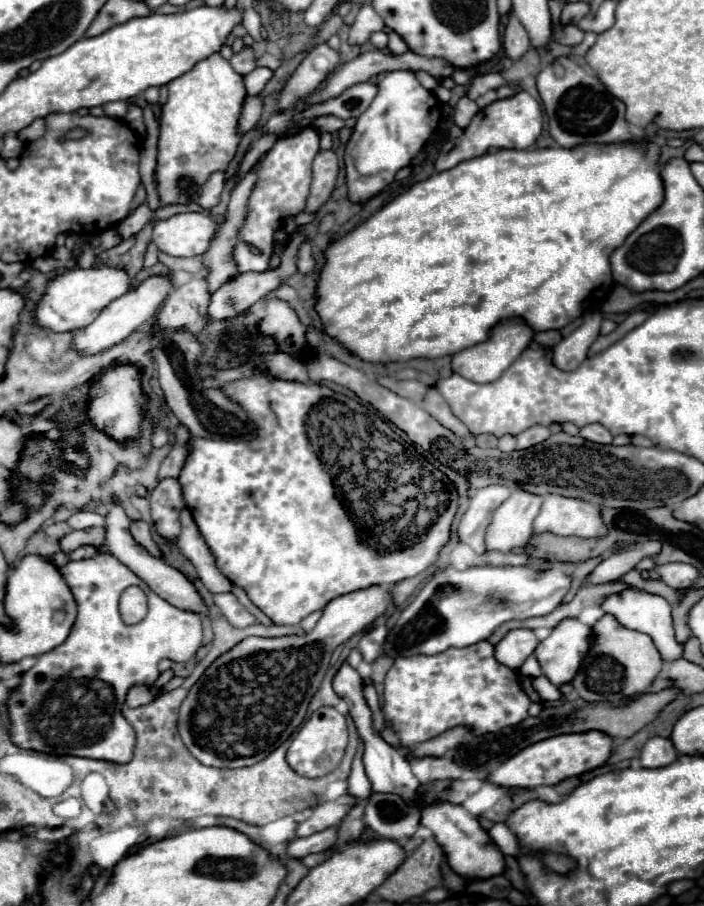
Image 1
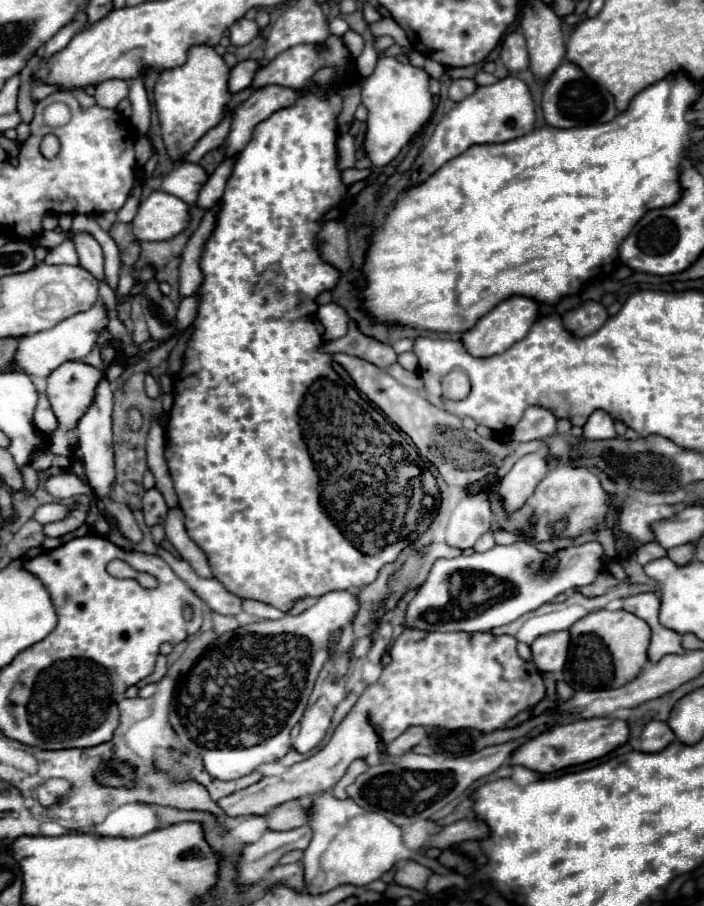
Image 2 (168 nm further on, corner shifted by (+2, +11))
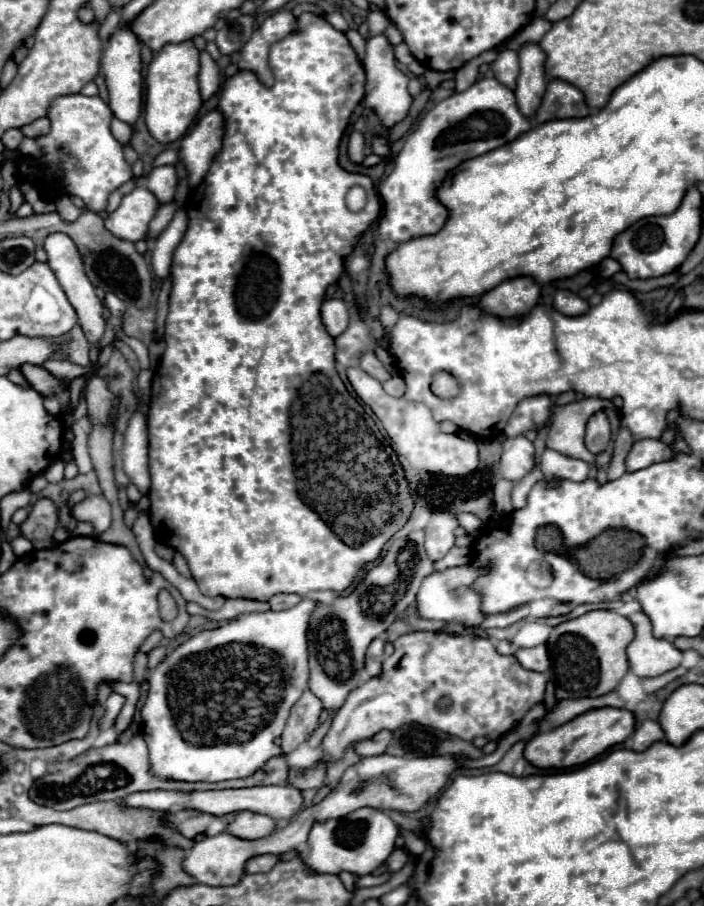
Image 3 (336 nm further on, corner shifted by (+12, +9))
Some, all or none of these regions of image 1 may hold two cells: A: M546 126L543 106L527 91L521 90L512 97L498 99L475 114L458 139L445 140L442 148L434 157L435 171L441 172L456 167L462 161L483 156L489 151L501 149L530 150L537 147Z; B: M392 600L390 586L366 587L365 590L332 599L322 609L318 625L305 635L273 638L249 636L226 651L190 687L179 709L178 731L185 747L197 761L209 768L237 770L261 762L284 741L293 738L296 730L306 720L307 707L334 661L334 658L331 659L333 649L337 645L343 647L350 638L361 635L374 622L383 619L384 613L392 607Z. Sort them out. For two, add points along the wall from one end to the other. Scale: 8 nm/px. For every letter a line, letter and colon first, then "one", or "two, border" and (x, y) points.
A: one
B: one

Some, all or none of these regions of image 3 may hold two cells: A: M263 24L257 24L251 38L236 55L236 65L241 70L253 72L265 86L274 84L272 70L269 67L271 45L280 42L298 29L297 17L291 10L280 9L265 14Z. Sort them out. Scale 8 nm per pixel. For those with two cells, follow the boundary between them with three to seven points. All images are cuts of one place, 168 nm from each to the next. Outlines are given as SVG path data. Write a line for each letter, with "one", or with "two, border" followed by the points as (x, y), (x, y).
A: one

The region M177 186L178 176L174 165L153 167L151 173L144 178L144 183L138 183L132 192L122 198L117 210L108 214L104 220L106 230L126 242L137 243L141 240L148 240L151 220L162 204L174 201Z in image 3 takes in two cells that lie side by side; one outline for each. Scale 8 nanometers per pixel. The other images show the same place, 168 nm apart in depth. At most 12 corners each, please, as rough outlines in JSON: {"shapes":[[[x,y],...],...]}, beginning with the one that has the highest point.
{"shapes":[[[174,165],[153,167],[144,178],[157,201],[175,199]],[[145,183],[122,199],[104,220],[126,242],[148,240],[162,204]]]}

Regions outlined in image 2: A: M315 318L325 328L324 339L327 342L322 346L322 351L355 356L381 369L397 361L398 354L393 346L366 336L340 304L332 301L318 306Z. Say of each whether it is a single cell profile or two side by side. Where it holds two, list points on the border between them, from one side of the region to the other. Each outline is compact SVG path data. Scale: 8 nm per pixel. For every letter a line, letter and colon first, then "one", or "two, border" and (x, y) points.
A: two, border (350, 319), (347, 324), (347, 331), (342, 336), (330, 339), (327, 342)

